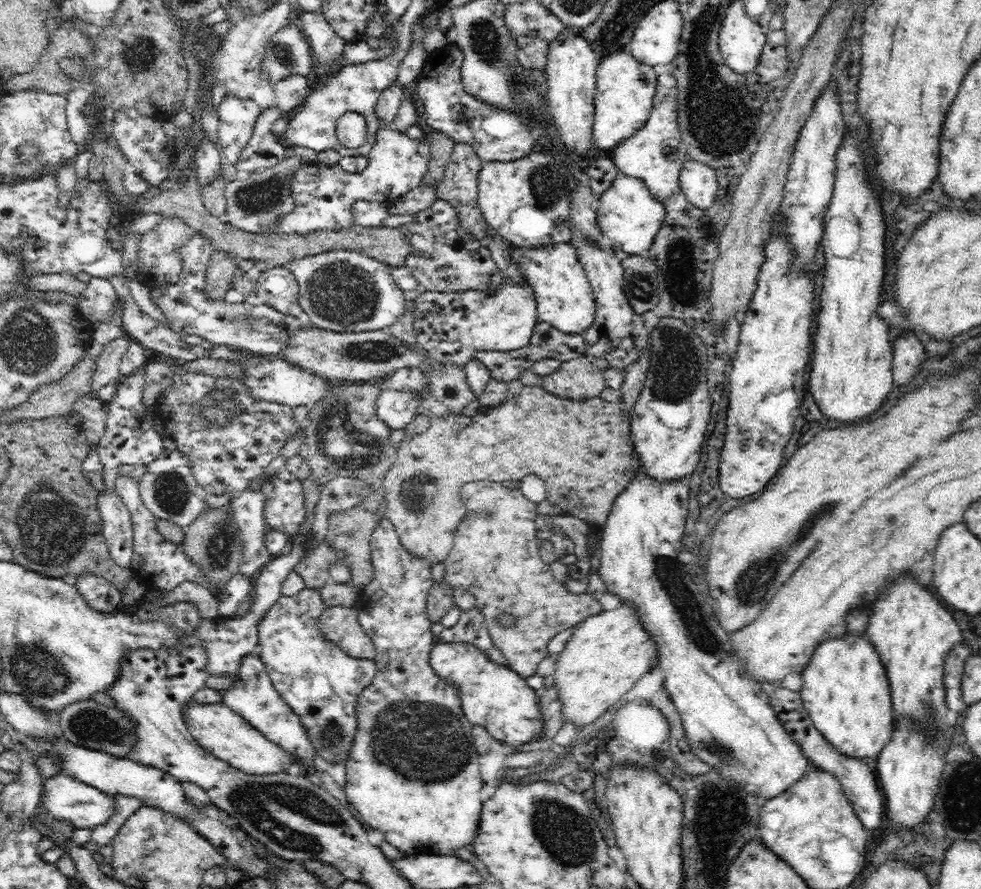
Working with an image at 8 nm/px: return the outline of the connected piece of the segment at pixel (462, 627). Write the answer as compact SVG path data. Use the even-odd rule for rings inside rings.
M476 607L462 611L459 621L450 628L444 627L439 635L447 643L472 643L486 654L488 649L494 646L485 616Z

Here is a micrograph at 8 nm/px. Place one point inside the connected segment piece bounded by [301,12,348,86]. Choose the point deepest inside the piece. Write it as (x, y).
(327, 48)

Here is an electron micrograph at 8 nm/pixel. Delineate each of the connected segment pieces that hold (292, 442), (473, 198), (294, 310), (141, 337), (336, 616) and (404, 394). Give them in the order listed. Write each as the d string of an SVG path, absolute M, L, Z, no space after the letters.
M301 431L296 432L292 439L286 440L286 444L282 446L280 454L265 468L263 477L264 483L261 488L262 493L266 495L264 500L264 516L268 529L279 530L282 534L290 538L294 538L300 530L304 518L307 516L305 509L305 496L301 480L290 472L287 467L287 460L294 455L299 454L299 448L303 443Z
M463 142L455 143L443 178L435 186L435 195L438 199L445 200L451 204L451 207L456 211L460 226L463 226L478 241L482 241L484 245L488 246L488 242L492 241L493 236L488 234L489 223L484 218L484 215L482 215L477 203L477 176L482 163L483 160L480 159L470 144Z
M287 266L272 267L263 272L256 282L255 292L264 305L282 315L297 318L303 313L298 282Z
M110 276L107 280L112 284L120 301L124 301L122 320L126 334L134 341L142 344L149 350L152 356L169 356L187 362L204 358L211 351L211 342L207 342L205 338L195 334L188 334L186 336L180 332L174 332L170 327L164 326L162 323L150 318L149 315L142 313L130 294L128 284L126 284L126 279L123 276Z
M355 606L326 607L318 627L328 640L337 644L348 656L373 660L375 646L359 621Z
M383 383L376 402L376 413L390 429L404 429L416 416L418 408L420 408L420 395L417 392L397 391Z

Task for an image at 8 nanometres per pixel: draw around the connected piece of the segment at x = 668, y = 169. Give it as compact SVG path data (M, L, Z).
M662 72L657 78L658 84L649 117L632 136L613 148L612 159L620 172L642 179L654 197L664 200L679 190L679 174L687 155L687 144L683 141L676 114L676 78L672 72Z

